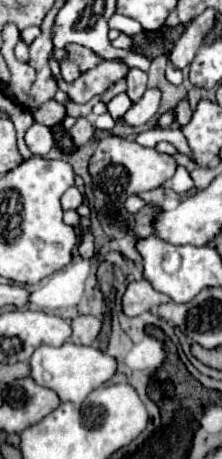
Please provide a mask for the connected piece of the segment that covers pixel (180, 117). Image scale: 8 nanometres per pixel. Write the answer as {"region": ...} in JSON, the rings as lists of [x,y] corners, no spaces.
{"region":[[[181,98],[181,100],[177,102],[177,106],[175,106],[175,122],[183,128],[183,126],[191,120],[191,114],[193,114],[193,110],[191,110],[187,98]]]}

